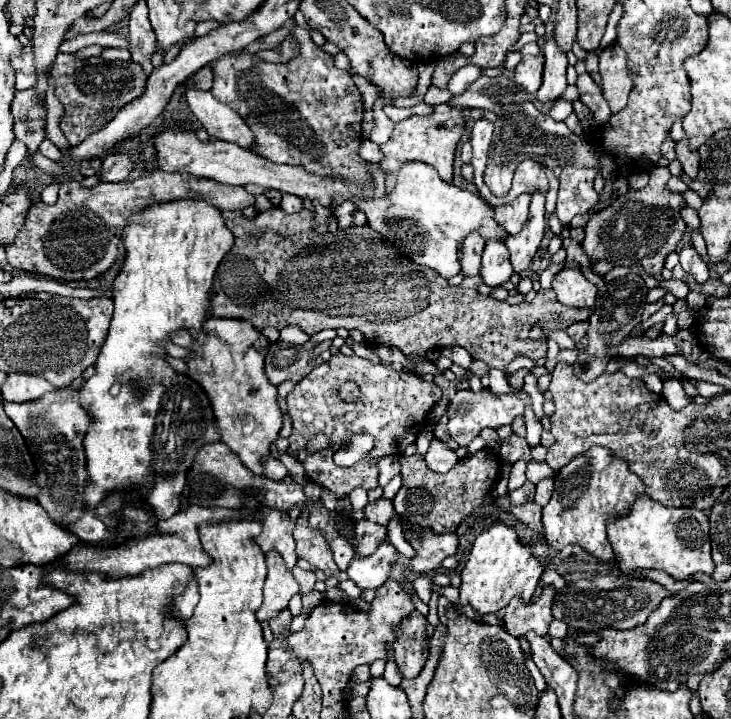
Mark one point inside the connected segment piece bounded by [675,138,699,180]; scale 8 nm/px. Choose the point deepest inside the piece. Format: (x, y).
(689, 160)

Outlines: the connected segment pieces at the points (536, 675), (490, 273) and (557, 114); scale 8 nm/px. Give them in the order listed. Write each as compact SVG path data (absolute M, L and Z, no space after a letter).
M524 654L525 658L525 665L527 666L528 670L530 671L530 674L532 678L535 680L535 686L539 690L539 692L543 692L546 689L548 689L548 686L540 673L539 669L535 666L535 663L533 662L532 658Z
M489 240L483 252L483 266L481 266L481 278L487 286L497 288L509 282L513 270L509 264L509 250L503 242Z
M557 100L557 102L553 104L553 108L549 110L549 116L551 116L553 120L561 120L561 122L563 122L571 112L573 112L573 102Z

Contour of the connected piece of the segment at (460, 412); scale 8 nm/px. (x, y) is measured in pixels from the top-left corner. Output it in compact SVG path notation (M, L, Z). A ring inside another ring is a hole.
M469 388L467 390L459 390L453 400L449 402L447 406L447 416L449 416L449 436L459 444L459 446L469 446L469 442L473 438L479 436L479 432L483 428L501 428L501 426L511 426L513 420L517 416L523 416L525 414L525 406L527 402L523 398L515 394L493 394L491 390L483 390L483 392L471 392Z

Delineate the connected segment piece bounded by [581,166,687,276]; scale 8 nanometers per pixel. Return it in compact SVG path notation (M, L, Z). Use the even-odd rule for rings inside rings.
M653 168L649 172L649 184L641 190L621 194L609 208L593 214L585 226L583 250L591 260L609 260L615 266L643 266L647 274L661 274L667 254L675 252L683 242L687 224L681 218L685 200L681 192L671 192L667 182L671 172L667 168Z

